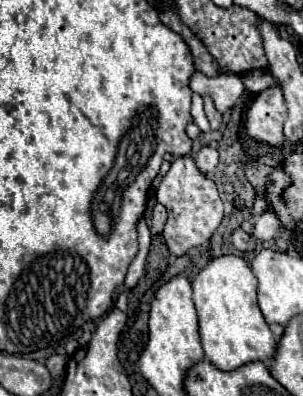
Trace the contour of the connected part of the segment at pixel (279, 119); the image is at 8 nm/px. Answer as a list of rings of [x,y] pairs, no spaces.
[[[271,86],[261,94],[257,94],[253,104],[247,108],[245,134],[251,140],[269,146],[283,146],[285,118],[287,118],[287,108],[285,108],[283,92],[279,86]]]

